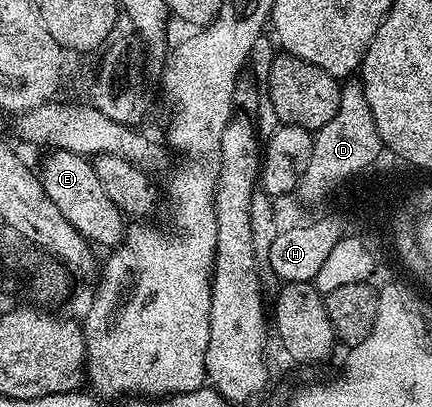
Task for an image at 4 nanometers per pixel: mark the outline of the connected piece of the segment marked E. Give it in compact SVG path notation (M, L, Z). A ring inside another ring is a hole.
M57 149L48 152L43 161L41 180L45 187L45 195L53 199L53 203L77 227L82 237L86 237L92 246L107 245L114 247L122 242L125 232L125 216L113 201L109 199L102 183L97 179L92 162L82 153Z

